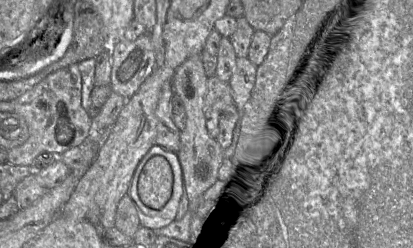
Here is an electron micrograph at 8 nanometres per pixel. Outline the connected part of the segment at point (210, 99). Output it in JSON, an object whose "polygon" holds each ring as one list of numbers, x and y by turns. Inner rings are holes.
{"polygon":[[216,75,207,79,207,92,204,100,204,113,209,134,216,138,219,133,220,116,226,106,234,103,232,89,228,82]]}

